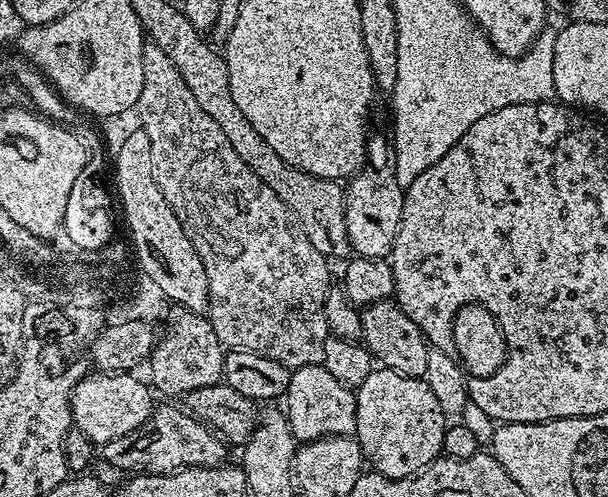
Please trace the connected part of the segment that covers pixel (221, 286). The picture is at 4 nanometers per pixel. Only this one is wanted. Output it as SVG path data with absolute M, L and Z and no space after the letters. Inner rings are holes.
M152 43L146 44L143 51L143 91L137 100L135 113L141 116L139 128L144 131L147 140L151 143L151 171L155 175L155 183L159 183L159 191L163 191L163 199L167 199L167 203L171 203L171 211L175 211L187 239L191 239L191 247L195 247L199 259L203 259L203 271L207 271L207 287L209 288L207 316L215 335L218 336L224 348L229 351L245 349L248 353L263 355L267 359L275 359L280 365L286 365L290 371L308 365L322 364L325 359L325 342L331 336L325 314L325 296L328 295L331 288L331 282L329 282L330 262L315 249L314 244L309 242L307 235L293 218L293 212L287 207L287 203L283 203L283 199L279 199L279 195L275 195L275 191L271 191L271 187L262 183L259 175L255 175L255 171L251 171L251 167L247 167L243 163L243 159L239 159L239 155L235 155L235 147L231 147L231 143L227 143L227 135L223 135L223 131L219 131L219 123L215 123L215 119L211 119L211 115L207 115L207 111L203 111L203 107L199 107L195 95L191 95L191 91L187 91L187 83L183 83L183 75L179 75L179 67L175 67L175 63L171 63L171 59L167 59L164 51Z

